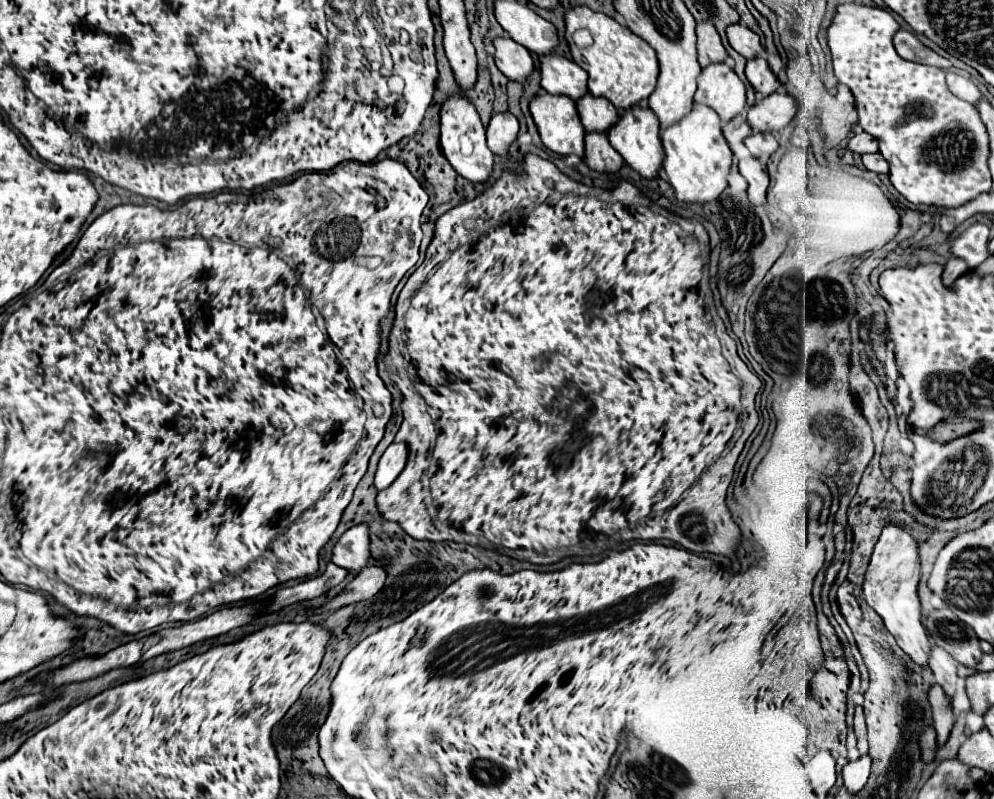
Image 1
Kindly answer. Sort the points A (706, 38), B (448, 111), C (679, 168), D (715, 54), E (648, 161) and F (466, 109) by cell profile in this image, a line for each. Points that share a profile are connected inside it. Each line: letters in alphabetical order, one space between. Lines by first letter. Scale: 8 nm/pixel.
A D
B F
C
E

